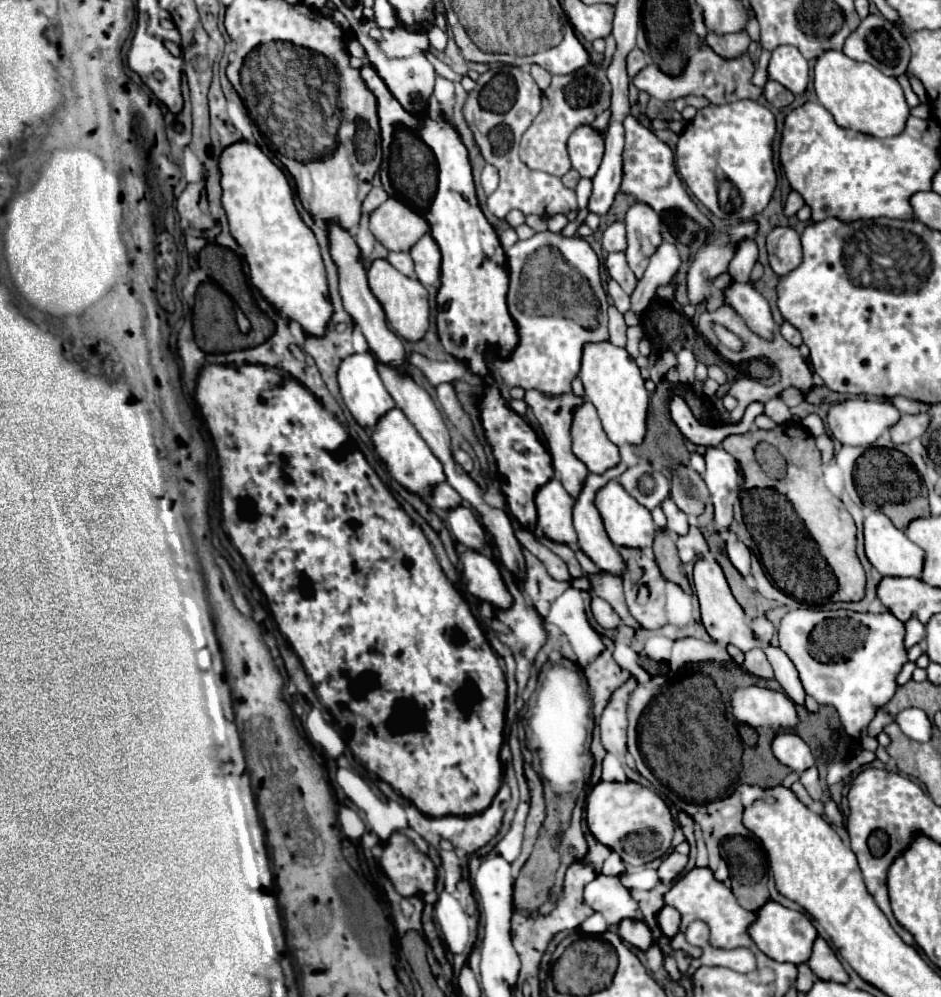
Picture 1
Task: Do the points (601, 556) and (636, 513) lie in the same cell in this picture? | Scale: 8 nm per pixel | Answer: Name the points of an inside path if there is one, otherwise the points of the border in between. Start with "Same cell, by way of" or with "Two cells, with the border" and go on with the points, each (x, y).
Two cells, with the border (595, 502), (595, 507), (597, 507), (601, 514), (606, 534), (609, 536), (610, 542), (613, 542), (613, 545), (618, 548)

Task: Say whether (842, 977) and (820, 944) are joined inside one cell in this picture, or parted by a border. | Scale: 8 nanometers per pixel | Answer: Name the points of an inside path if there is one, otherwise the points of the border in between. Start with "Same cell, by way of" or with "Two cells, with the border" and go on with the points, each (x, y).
Same cell, by way of (824, 962)

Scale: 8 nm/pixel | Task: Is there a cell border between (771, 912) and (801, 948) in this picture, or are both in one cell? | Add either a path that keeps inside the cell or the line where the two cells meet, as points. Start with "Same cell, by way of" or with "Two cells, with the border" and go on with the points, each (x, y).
Same cell, by way of (779, 932)

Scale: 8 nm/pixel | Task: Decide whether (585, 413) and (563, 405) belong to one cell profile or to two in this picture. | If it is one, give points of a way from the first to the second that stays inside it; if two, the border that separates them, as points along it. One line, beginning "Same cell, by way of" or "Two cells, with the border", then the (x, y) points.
Two cells, with the border (585, 399), (573, 411), (571, 439), (573, 453), (577, 456), (577, 459), (580, 459), (587, 466), (590, 474)

